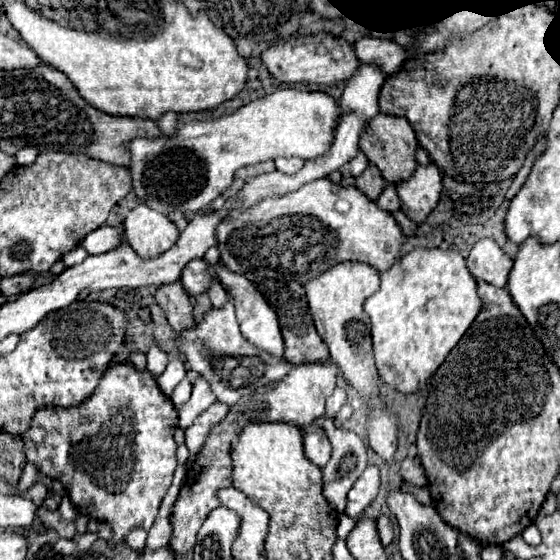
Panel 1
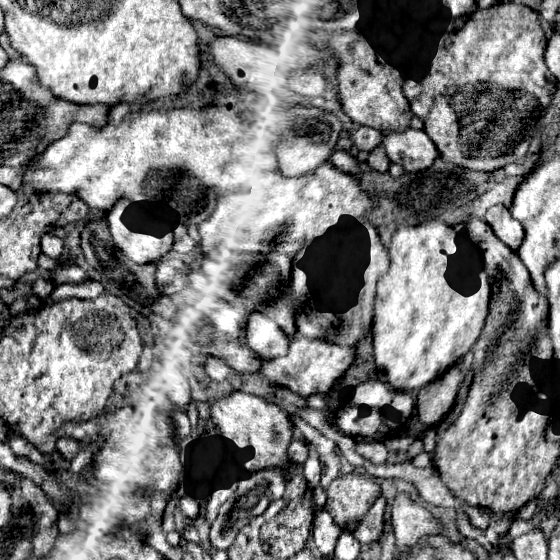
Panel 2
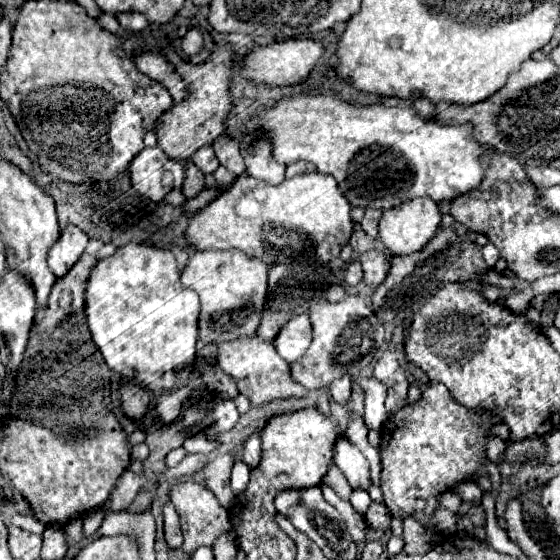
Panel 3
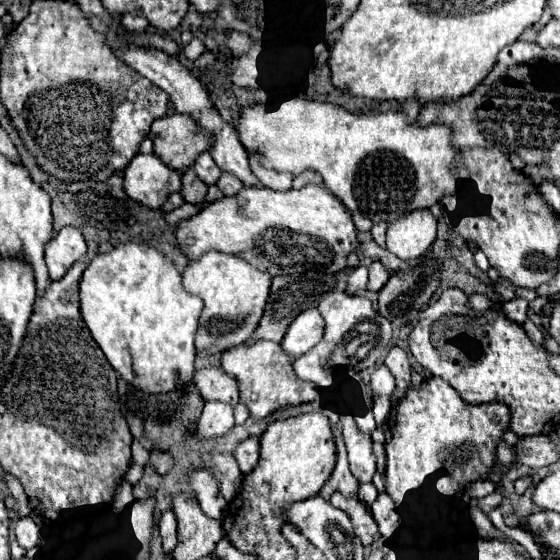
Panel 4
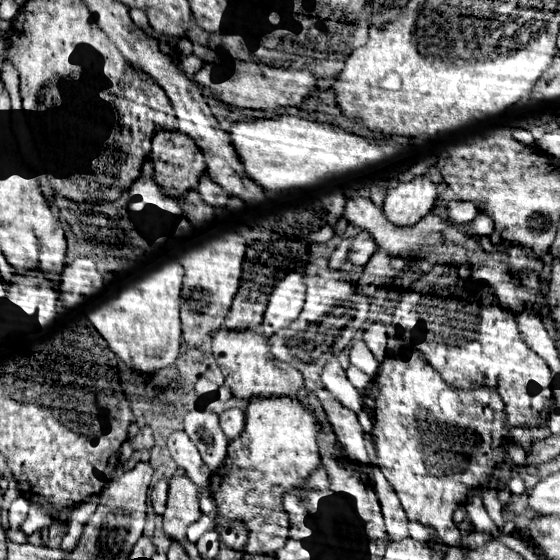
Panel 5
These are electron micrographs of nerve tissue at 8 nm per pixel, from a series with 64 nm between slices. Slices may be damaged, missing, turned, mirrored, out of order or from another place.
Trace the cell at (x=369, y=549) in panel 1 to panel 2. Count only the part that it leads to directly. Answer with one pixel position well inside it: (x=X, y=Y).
(x=349, y=496)

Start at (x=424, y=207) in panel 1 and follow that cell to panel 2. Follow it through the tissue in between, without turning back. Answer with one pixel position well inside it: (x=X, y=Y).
(x=412, y=149)

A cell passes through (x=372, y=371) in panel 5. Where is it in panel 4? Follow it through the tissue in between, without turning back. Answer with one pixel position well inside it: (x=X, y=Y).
(x=382, y=385)

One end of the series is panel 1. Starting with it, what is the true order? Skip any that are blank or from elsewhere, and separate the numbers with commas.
1, 5, 4, 3, 2

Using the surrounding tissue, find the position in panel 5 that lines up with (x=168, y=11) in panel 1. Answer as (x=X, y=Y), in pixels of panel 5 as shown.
(x=403, y=34)

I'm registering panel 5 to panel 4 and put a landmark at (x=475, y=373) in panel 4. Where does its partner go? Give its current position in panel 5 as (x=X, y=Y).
(x=459, y=352)

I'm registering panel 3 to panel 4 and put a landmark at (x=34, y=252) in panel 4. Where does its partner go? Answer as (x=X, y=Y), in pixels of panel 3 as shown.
(x=38, y=253)

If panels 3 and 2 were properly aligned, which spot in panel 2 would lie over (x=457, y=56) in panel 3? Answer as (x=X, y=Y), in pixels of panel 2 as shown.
(x=101, y=61)

